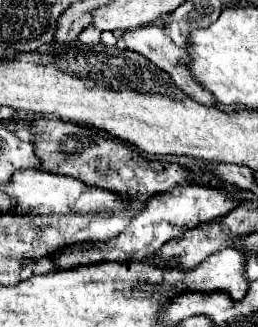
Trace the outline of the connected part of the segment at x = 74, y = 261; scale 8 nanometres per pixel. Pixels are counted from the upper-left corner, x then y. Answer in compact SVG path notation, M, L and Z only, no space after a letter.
M198 185L174 187L170 193L162 197L152 197L150 205L146 203L146 207L136 215L136 219L118 237L112 237L108 241L84 241L84 243L66 247L64 251L56 255L58 259L54 257L54 265L58 269L72 269L72 267L96 265L104 261L116 261L116 263L140 261L142 257L156 253L166 241L184 237L186 231L198 227L200 223L220 221L234 207L236 207L236 201L230 201L224 189L208 189L208 187L198 187Z

